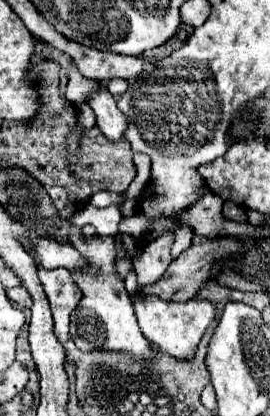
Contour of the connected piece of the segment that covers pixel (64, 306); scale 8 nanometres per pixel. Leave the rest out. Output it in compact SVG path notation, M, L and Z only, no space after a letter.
M39 269L39 281L51 305L51 313L55 321L55 337L59 339L59 343L67 343L69 341L69 315L79 303L81 293L71 281L71 273L67 269L55 269L55 271Z

